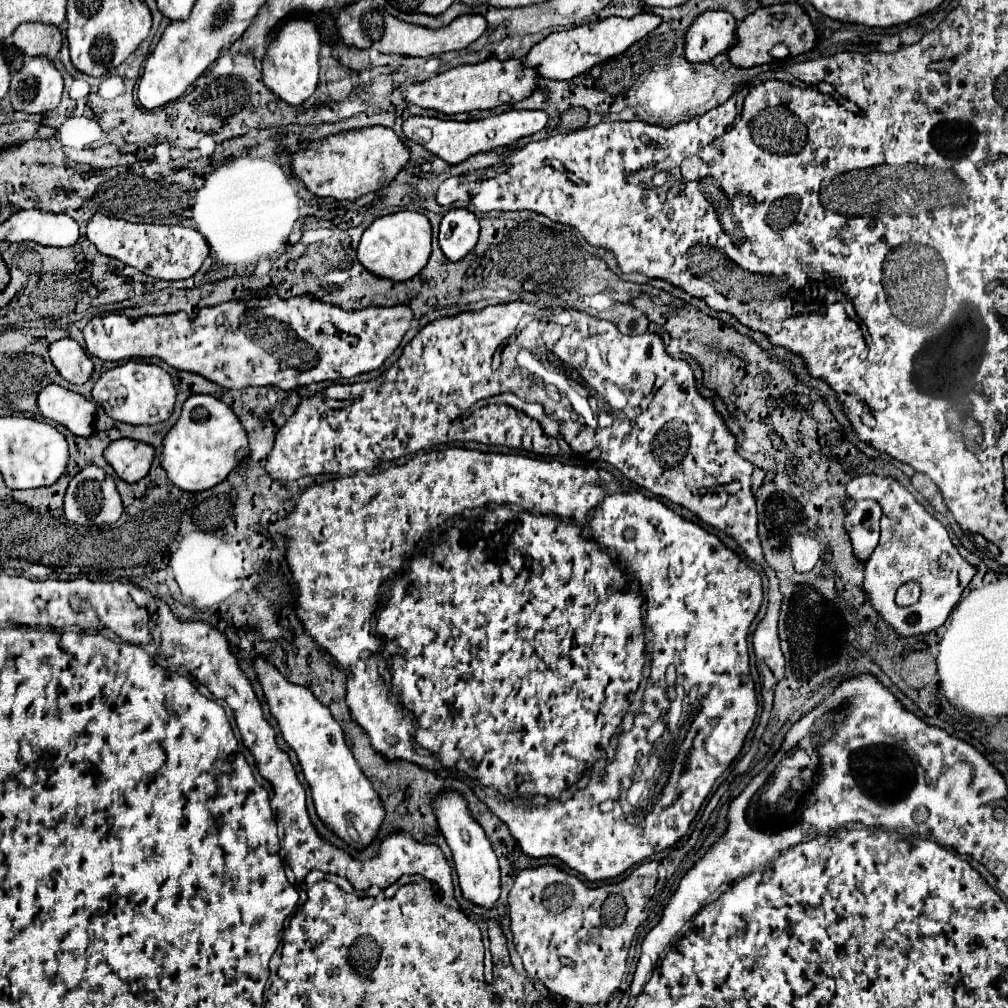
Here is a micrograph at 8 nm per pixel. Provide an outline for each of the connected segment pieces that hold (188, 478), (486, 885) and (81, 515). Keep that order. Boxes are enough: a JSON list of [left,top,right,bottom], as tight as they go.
[[161,394,247,492],[435,792,501,908],[65,466,123,526]]

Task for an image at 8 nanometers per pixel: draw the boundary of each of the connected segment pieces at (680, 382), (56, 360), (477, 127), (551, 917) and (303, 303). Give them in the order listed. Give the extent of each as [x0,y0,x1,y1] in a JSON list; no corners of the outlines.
[[537,308,785,680],[49,338,93,384],[403,110,549,164],[509,866,649,1004],[83,296,413,390]]

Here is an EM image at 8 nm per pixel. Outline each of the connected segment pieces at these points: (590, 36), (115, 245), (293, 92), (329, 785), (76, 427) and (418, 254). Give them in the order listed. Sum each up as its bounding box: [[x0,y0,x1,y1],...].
[[523,12,661,80],[87,214,209,280],[263,20,319,106],[255,658,385,850],[37,384,97,436],[357,212,431,282]]

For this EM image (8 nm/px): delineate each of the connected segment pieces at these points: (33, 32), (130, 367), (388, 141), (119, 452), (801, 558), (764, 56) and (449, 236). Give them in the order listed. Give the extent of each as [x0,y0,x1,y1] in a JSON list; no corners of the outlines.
[[5,24,61,60],[91,362,175,424],[293,126,409,200],[105,438,155,482],[791,536,821,572],[727,2,819,68],[439,208,479,260]]

